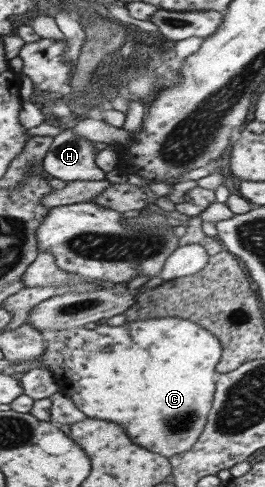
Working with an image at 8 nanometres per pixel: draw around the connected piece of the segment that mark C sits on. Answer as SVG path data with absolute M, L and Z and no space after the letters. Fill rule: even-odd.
M167 316L126 321L113 327L94 324L60 330L44 329L41 337L44 352L39 367L52 373L57 391L67 396L86 417L120 424L134 444L163 457L188 450L200 436L212 406L215 391L212 376L222 347L218 338L195 322Z

